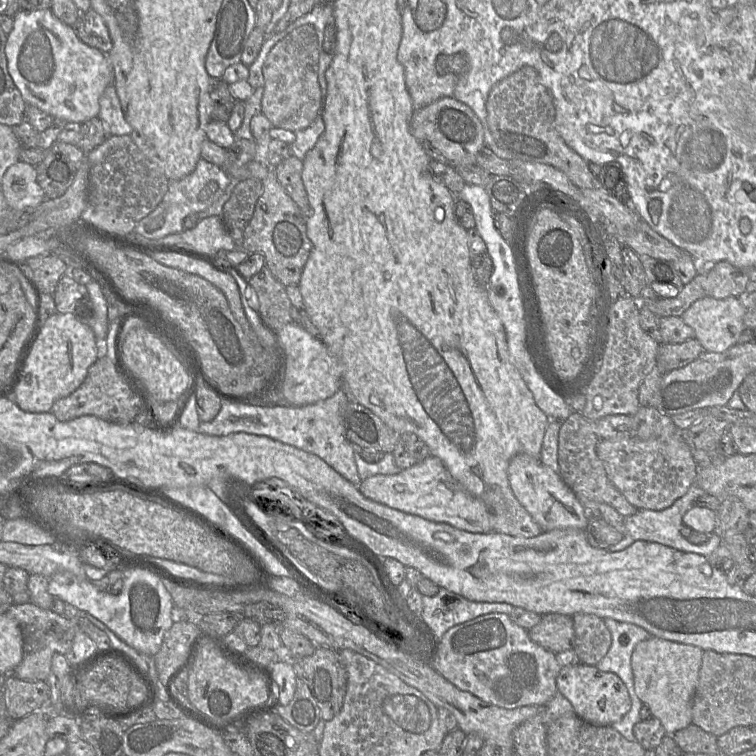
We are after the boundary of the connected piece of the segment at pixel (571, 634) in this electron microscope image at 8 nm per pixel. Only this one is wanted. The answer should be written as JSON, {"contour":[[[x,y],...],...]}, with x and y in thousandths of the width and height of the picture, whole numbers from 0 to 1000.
{"contour":[[[728,811],[698,835],[701,845],[717,857],[737,865],[761,853],[761,833],[755,815]]]}

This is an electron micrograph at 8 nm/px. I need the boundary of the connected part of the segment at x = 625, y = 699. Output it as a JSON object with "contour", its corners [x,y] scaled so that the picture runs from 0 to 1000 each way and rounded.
{"contour":[[[766,877],[746,881],[737,897],[735,907],[757,933],[761,944],[787,960],[804,960],[820,954],[835,938],[836,927],[823,898],[810,889],[798,889],[788,881]]]}

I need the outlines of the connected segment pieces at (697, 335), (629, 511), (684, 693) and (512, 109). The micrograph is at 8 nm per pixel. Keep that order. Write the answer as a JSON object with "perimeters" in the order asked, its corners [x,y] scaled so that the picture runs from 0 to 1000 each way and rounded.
{"perimeters":[[[[931,392],[917,399],[899,418],[903,426],[918,438],[918,447],[925,451],[933,466],[954,467],[975,455],[985,438],[985,407],[976,393],[947,396]]],[[[757,546],[742,558],[738,589],[739,630],[763,659],[776,659],[811,671],[823,684],[839,681],[844,673],[806,636],[800,619],[790,603],[788,591],[792,579],[783,567],[783,558],[769,546]]],[[[862,841],[845,849],[835,869],[840,917],[851,933],[861,940],[862,948],[873,952],[882,972],[907,963],[915,958],[915,926],[921,915],[925,888],[931,861],[921,854],[901,852]]],[[[692,89],[673,102],[659,107],[648,119],[643,144],[646,167],[656,190],[672,202],[672,212],[690,212],[717,216],[743,226],[766,250],[796,249],[783,231],[778,214],[758,200],[734,169],[735,142],[725,118],[716,110],[712,95],[705,89]]]]}

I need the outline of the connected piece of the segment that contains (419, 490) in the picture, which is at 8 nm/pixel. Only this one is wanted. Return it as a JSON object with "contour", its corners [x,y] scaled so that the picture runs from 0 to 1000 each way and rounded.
{"contour":[[[569,602],[521,628],[495,628],[478,635],[475,649],[485,659],[571,690],[590,692],[622,705],[651,702],[649,680],[642,665],[623,655],[594,626],[585,608]]]}

